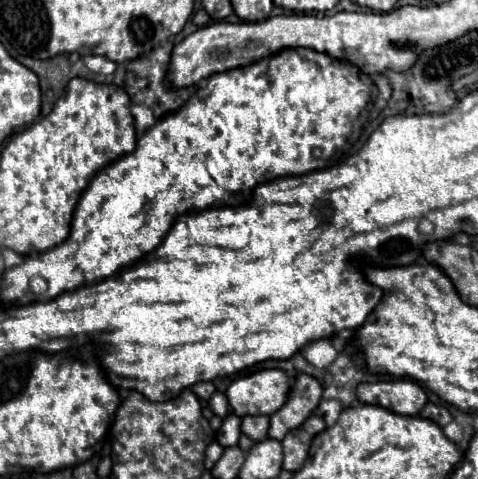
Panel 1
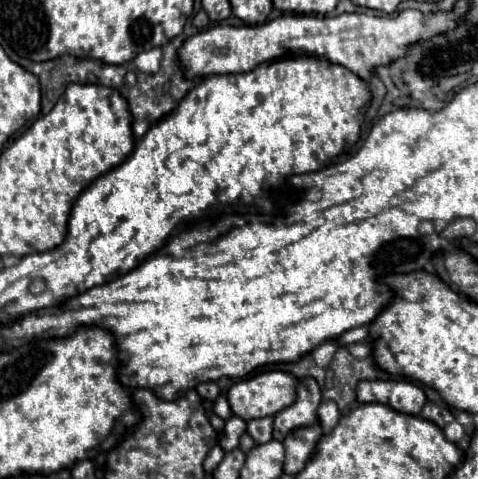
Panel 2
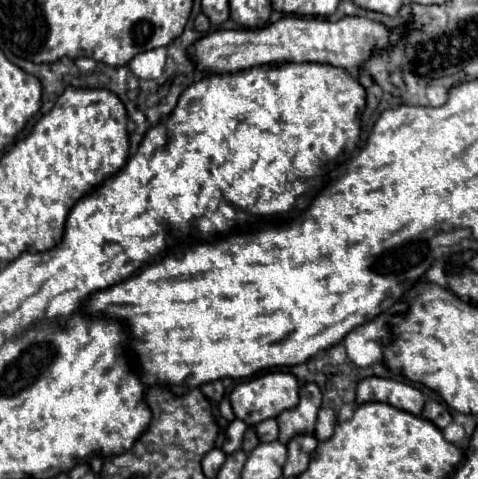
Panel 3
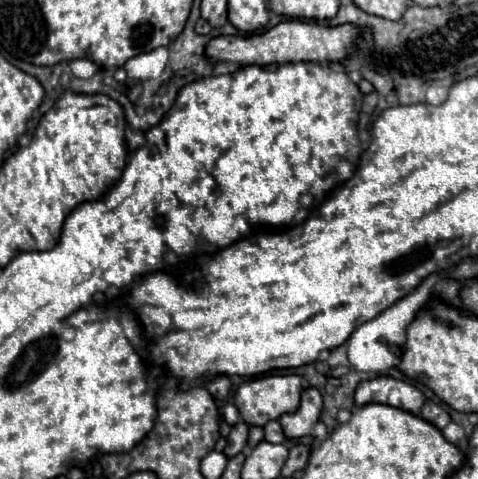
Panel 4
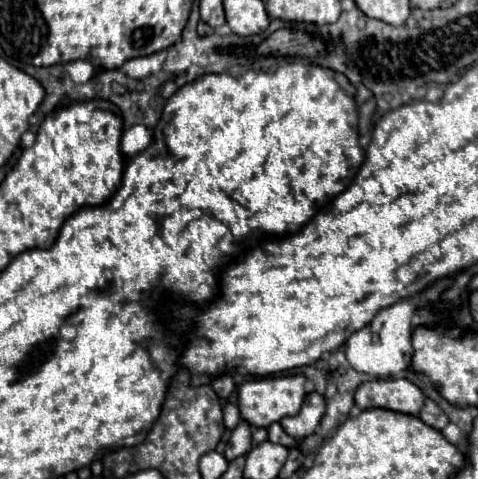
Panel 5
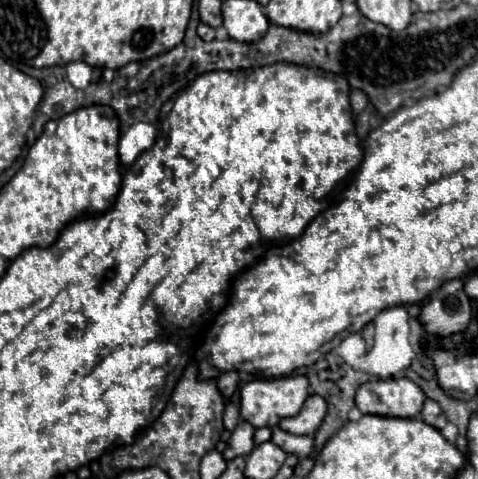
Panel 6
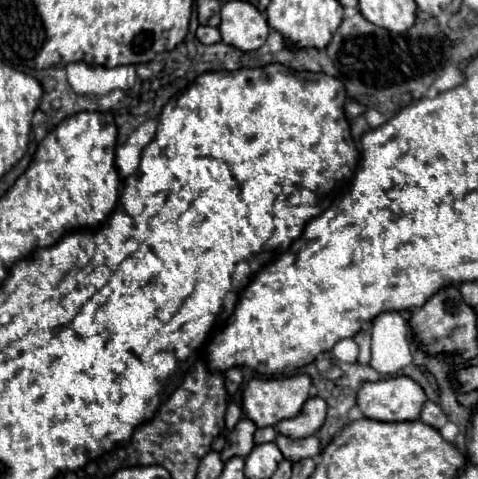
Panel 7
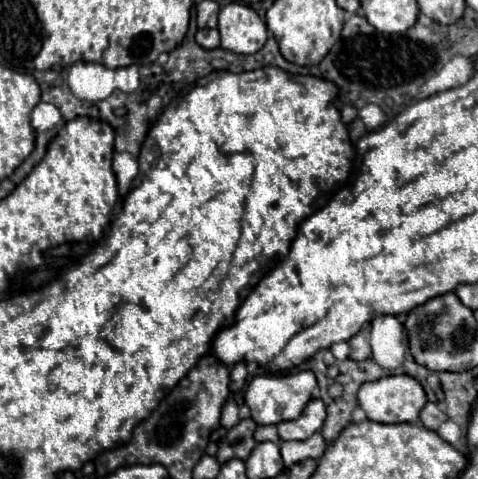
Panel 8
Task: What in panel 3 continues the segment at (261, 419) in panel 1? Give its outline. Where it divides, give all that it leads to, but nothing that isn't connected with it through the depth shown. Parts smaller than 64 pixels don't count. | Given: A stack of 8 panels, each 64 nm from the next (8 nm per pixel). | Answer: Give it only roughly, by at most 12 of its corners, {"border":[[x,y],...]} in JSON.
{"border":[[274,418],[254,426],[260,442],[276,440],[278,426]]}

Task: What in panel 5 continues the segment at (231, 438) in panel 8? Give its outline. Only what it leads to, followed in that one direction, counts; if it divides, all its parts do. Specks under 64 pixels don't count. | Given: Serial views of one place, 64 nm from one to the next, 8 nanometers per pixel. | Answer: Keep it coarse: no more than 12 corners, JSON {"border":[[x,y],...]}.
{"border":[[242,422],[232,430],[226,446],[226,460],[246,454],[250,444],[250,424]]}

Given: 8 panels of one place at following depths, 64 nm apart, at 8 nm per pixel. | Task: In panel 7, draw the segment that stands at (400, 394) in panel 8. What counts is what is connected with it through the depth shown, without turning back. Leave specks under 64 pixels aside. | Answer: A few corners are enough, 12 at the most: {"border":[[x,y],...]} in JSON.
{"border":[[408,376],[362,384],[358,406],[382,422],[416,420],[424,390]]}

